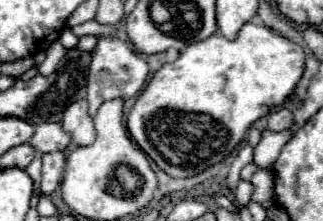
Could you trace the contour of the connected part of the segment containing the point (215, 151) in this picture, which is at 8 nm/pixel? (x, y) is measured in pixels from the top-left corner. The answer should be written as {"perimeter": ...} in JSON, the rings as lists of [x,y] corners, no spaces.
{"perimeter":[[[245,23],[233,41],[215,33],[203,41],[187,45],[173,63],[165,63],[159,71],[155,71],[153,79],[127,115],[127,131],[135,145],[147,153],[161,171],[171,177],[193,177],[225,159],[245,139],[253,121],[281,105],[293,93],[303,75],[303,67],[303,49],[273,33],[269,27]]]}

